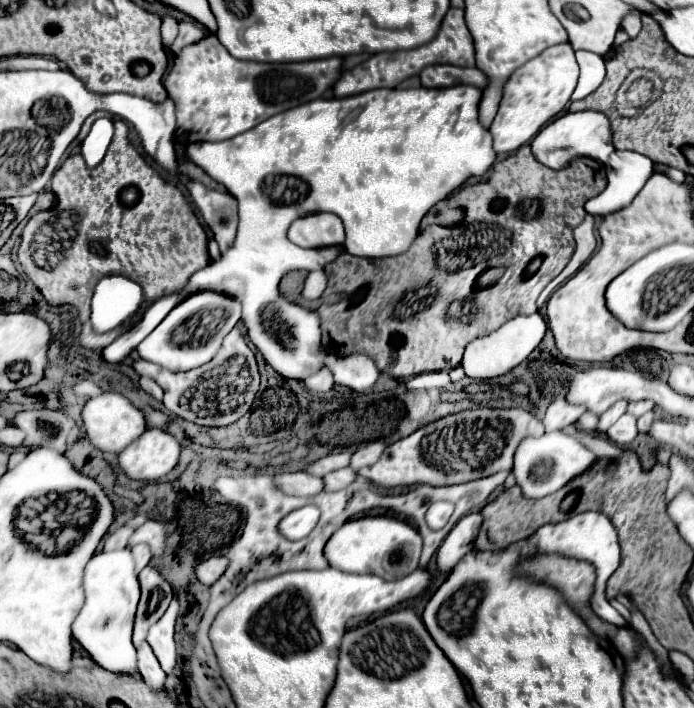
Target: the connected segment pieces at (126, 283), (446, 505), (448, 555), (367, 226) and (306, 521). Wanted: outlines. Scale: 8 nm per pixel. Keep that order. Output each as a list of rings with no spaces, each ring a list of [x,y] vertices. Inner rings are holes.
[[[122,275],[102,278],[92,297],[92,326],[96,332],[108,332],[129,320],[143,301],[140,285]]]
[[[436,502],[426,512],[426,522],[430,528],[442,528],[448,522],[452,512],[454,512],[454,506],[450,502]]]
[[[470,512],[452,528],[436,554],[436,566],[440,574],[450,574],[450,570],[460,562],[460,558],[474,548],[474,538],[478,536],[480,526],[482,514]]]
[[[460,84],[460,86],[450,86],[450,88],[408,88],[408,90],[370,90],[370,92],[362,92],[358,96],[348,96],[348,98],[332,98],[332,100],[324,100],[324,98],[318,98],[314,102],[306,102],[302,106],[296,106],[294,110],[286,110],[282,114],[276,114],[274,118],[268,118],[264,122],[260,122],[258,126],[254,126],[254,130],[246,130],[246,134],[240,134],[240,136],[234,136],[232,140],[226,140],[226,142],[194,142],[188,146],[188,156],[202,168],[206,170],[216,182],[224,184],[226,190],[236,198],[238,202],[238,216],[240,216],[240,224],[238,224],[238,234],[236,234],[236,240],[232,244],[232,248],[220,256],[218,262],[212,262],[208,264],[206,268],[198,270],[188,286],[180,292],[180,294],[170,294],[170,296],[164,296],[160,300],[156,300],[146,312],[144,316],[133,324],[128,331],[123,333],[116,342],[112,342],[110,346],[106,346],[102,350],[102,356],[106,362],[110,364],[118,364],[122,362],[166,316],[168,312],[178,306],[186,296],[190,294],[196,294],[196,292],[202,292],[202,290],[212,290],[212,292],[220,292],[220,294],[226,294],[234,300],[238,300],[242,304],[242,322],[244,326],[248,328],[248,336],[252,340],[252,344],[264,354],[266,362],[282,376],[286,378],[294,378],[294,380],[304,380],[308,378],[310,374],[318,372],[322,368],[322,356],[318,356],[320,352],[320,322],[318,322],[318,314],[316,312],[310,312],[306,308],[300,308],[284,298],[280,298],[280,292],[278,292],[278,282],[280,278],[290,272],[292,268],[308,268],[310,262],[306,264],[298,264],[298,254],[296,254],[296,248],[290,248],[290,242],[288,242],[288,226],[296,220],[296,218],[302,218],[302,216],[308,216],[308,214],[316,214],[316,212],[332,212],[336,214],[342,222],[344,222],[344,228],[346,228],[346,252],[354,254],[354,256],[362,256],[362,258],[386,258],[386,256],[396,256],[396,254],[402,254],[410,248],[410,244],[414,242],[416,234],[418,234],[418,226],[420,226],[420,220],[424,218],[424,214],[436,204],[440,202],[442,198],[446,198],[452,190],[456,190],[462,182],[466,182],[468,178],[472,176],[484,176],[488,172],[488,168],[494,164],[496,160],[496,152],[492,148],[492,136],[490,132],[478,122],[478,102],[480,102],[480,96],[482,92],[476,88],[476,86],[466,86],[466,84]]]
[[[316,506],[298,508],[280,522],[280,532],[290,540],[302,540],[306,534],[310,534],[310,530],[314,530],[314,522],[318,520],[316,516],[320,516]]]

